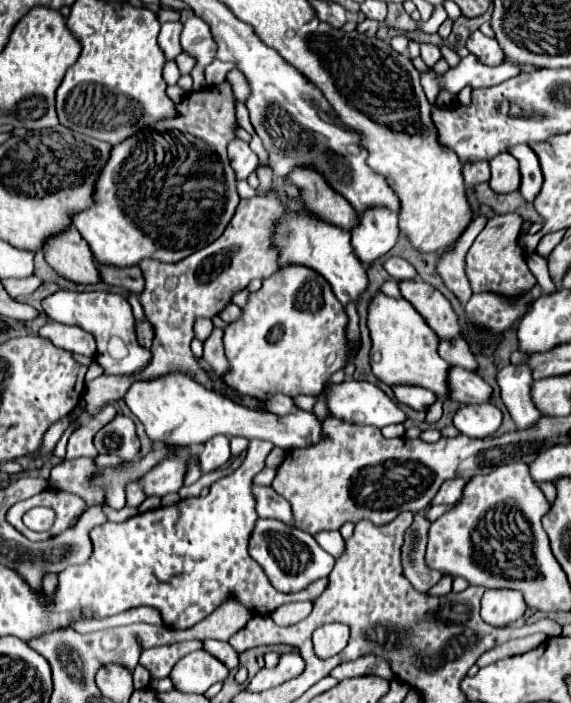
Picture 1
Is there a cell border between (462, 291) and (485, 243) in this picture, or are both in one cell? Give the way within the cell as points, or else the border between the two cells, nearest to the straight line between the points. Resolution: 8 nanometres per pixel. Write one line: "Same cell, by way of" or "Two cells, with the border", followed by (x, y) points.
Two cells, with the border (474, 294), (465, 275), (465, 255), (475, 242), (477, 235), (485, 228), (488, 219)

